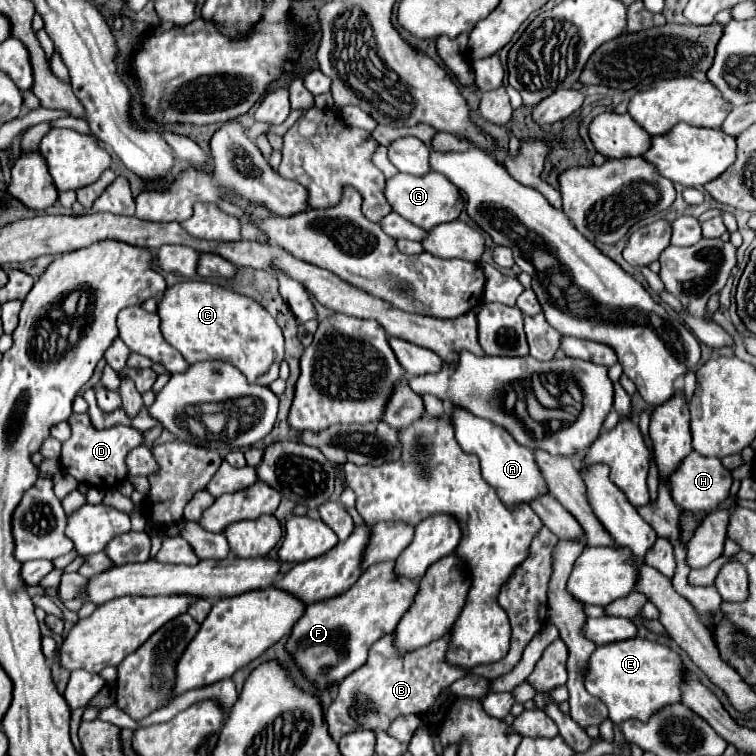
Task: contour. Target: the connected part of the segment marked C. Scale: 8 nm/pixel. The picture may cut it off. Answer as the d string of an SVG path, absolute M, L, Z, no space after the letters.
M181 282L173 288L165 290L163 300L159 302L159 316L161 316L161 332L165 340L177 348L189 364L203 362L203 360L219 360L229 362L237 370L241 370L249 384L269 386L273 380L279 378L279 366L283 362L283 334L273 316L255 300L221 288L217 284L207 282Z

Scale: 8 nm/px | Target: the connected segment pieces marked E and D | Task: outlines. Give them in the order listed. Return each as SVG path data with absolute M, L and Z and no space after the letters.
M627 638L597 646L585 664L583 682L587 692L609 708L613 724L621 724L627 718L647 722L659 708L681 700L681 674L683 662L675 650L653 640Z
M73 414L69 420L71 426L71 438L63 442L61 448L61 470L73 476L81 484L93 484L97 488L115 488L117 482L123 482L127 478L127 466L125 456L131 448L137 448L143 444L143 434L131 426L111 426L107 430L95 430L89 422L87 414Z

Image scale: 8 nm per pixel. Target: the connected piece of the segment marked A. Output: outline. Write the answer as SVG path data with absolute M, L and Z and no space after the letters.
M455 408L449 416L453 420L459 446L465 452L477 454L477 458L481 460L483 478L499 492L499 498L503 500L503 504L507 504L507 508L515 508L515 504L529 504L537 500L539 496L549 494L547 482L535 464L533 452L525 446L515 444L515 440L507 436L505 428L499 428L497 424L491 424L489 420L471 416L471 412L463 408Z

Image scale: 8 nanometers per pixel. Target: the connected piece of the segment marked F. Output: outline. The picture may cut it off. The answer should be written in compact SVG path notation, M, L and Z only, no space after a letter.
M395 560L371 564L347 592L307 606L303 618L289 636L287 650L317 688L341 682L343 676L367 662L371 644L395 630L401 616L413 604L417 590L419 584L415 580L395 572Z

